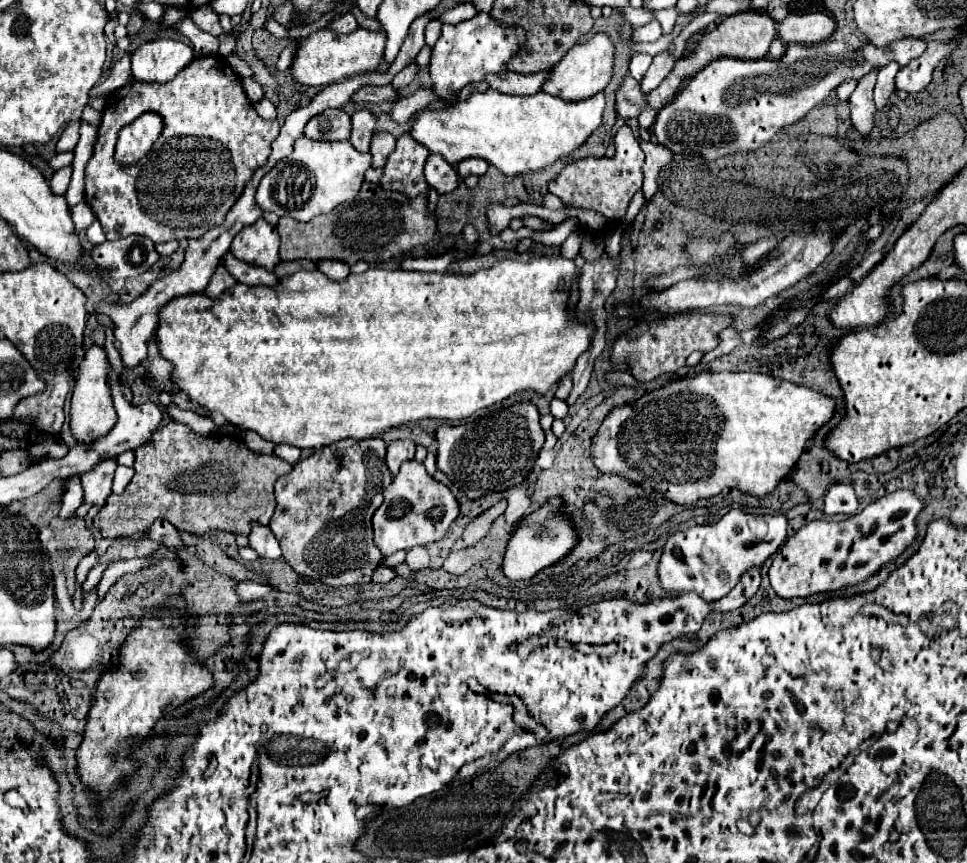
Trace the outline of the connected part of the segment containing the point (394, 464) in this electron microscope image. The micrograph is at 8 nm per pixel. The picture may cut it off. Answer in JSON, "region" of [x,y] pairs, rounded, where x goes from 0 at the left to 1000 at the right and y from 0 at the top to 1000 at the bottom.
{"region":[[[410,510],[401,517],[401,524],[399,524],[399,540],[401,545],[407,549],[412,549],[412,542],[416,535],[420,533],[426,533],[428,531],[428,512],[426,510]]]}

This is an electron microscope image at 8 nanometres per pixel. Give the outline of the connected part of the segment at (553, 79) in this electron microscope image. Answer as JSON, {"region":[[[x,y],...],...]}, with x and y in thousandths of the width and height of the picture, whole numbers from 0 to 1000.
{"region":[[[616,39],[608,49],[592,53],[583,63],[583,67],[567,81],[567,90],[560,104],[571,111],[583,114],[585,118],[600,118],[629,100],[633,90],[633,79],[635,79],[635,53],[627,39]]]}

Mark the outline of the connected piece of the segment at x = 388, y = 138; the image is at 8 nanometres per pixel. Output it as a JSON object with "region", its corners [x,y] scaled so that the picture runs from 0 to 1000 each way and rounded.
{"region":[[[391,153],[385,158],[383,165],[383,178],[385,178],[385,192],[387,195],[395,195],[399,190],[401,178],[407,174],[410,169],[410,160],[401,153]]]}

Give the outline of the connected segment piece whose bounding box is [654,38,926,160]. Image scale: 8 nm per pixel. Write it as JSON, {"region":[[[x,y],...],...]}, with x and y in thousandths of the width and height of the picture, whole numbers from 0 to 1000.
{"region":[[[935,44],[927,46],[916,56],[908,56],[904,51],[896,51],[893,56],[879,56],[875,49],[848,49],[840,53],[819,51],[813,63],[805,72],[796,70],[765,70],[765,67],[745,67],[736,70],[732,76],[722,81],[703,104],[701,109],[680,130],[676,141],[676,155],[680,165],[693,171],[699,178],[726,178],[730,185],[740,185],[757,174],[784,174],[800,155],[805,155],[813,144],[821,144],[829,139],[836,127],[848,121],[860,104],[877,93],[889,93],[902,79],[914,79],[920,72],[927,72],[935,79],[943,67],[949,67],[958,56],[958,49],[951,44]]]}

